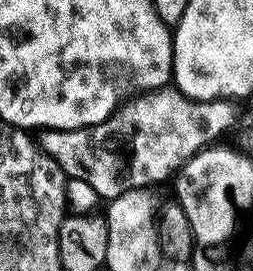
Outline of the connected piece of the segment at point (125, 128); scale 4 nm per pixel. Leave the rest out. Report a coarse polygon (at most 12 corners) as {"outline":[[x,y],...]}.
{"outline":[[164,85],[76,131],[39,132],[101,200],[160,183],[236,119]]}

